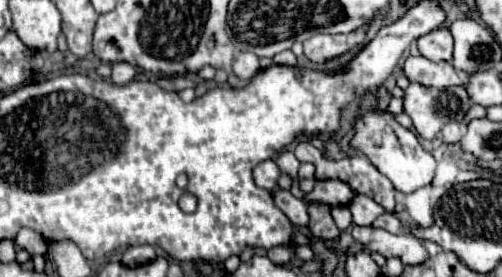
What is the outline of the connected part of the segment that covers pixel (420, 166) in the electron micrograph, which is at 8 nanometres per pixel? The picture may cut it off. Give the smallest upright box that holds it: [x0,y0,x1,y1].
[350,110,436,194]

